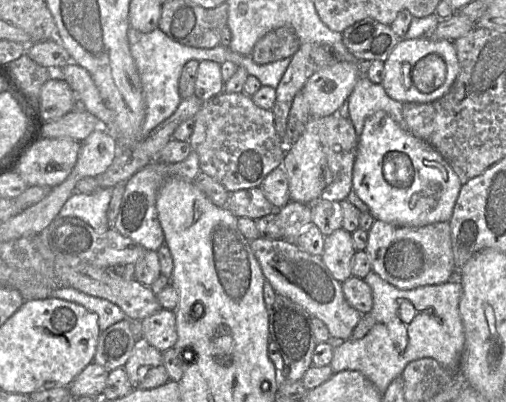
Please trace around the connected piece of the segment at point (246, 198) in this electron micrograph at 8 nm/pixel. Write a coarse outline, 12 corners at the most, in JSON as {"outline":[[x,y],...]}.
{"outline":[[260,187],[230,192],[236,217],[258,219],[276,208]]}

